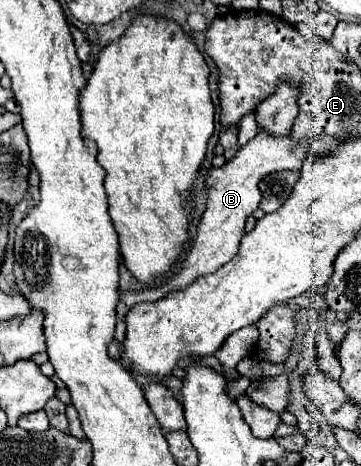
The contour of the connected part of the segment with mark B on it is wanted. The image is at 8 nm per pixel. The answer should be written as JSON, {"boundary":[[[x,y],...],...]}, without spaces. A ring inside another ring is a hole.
{"boundary":[[[258,129],[256,137],[252,137],[246,145],[242,145],[230,161],[226,161],[218,169],[210,169],[210,177],[206,181],[206,185],[208,185],[206,211],[204,211],[204,215],[198,223],[196,241],[192,245],[192,251],[188,253],[186,261],[182,263],[182,269],[156,289],[148,289],[148,291],[142,291],[142,293],[120,295],[118,317],[124,319],[134,303],[162,299],[168,293],[168,287],[170,287],[170,291],[182,289],[182,285],[190,285],[194,279],[198,279],[202,275],[208,275],[208,273],[214,273],[218,267],[228,263],[238,253],[240,239],[244,237],[246,217],[252,215],[262,201],[262,193],[258,189],[258,183],[266,175],[272,175],[272,173],[278,173],[278,171],[300,171],[302,161],[306,157],[310,157],[312,147],[314,147],[312,139],[296,143],[290,133],[288,135],[270,135],[266,129]]]}

